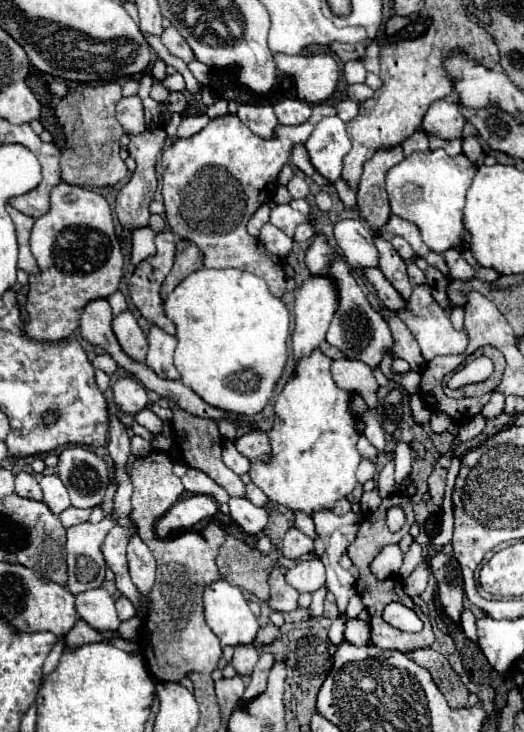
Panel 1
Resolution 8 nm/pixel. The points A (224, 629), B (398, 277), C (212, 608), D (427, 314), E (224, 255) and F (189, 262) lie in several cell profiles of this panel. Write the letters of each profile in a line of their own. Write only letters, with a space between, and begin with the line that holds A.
A C
B
D
E
F

